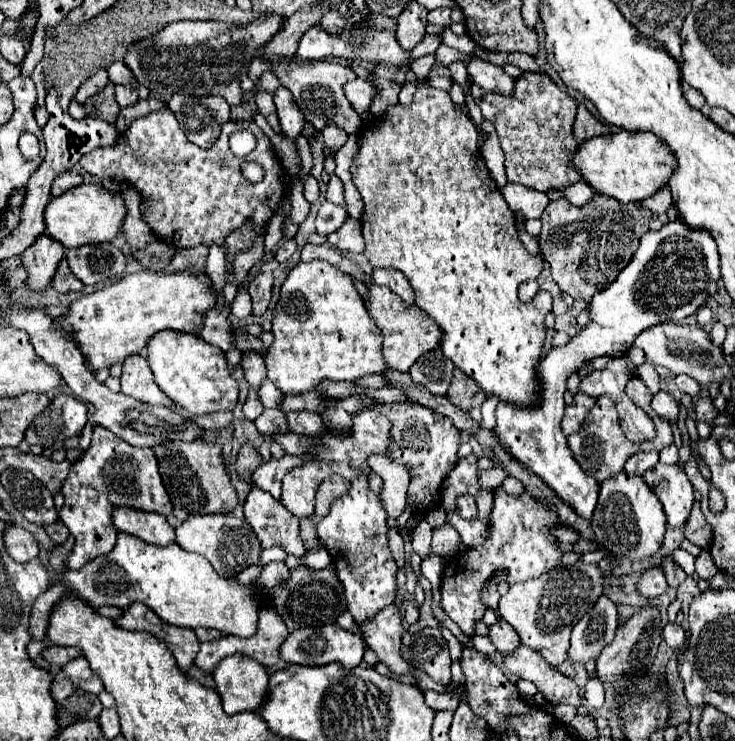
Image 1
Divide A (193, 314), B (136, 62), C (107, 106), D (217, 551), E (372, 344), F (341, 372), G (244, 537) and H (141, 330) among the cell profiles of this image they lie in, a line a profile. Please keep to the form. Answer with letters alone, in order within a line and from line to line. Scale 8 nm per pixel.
A H
B
C
D G
E F

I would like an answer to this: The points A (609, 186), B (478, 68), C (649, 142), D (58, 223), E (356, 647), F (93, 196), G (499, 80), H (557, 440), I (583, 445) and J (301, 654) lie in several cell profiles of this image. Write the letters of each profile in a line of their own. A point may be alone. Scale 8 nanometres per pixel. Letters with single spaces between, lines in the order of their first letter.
A C
B G
D F
E J
H
I

